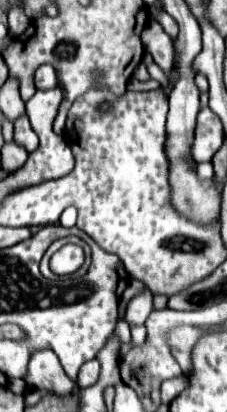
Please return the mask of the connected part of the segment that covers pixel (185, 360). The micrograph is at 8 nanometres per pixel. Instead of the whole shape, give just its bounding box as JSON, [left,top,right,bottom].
[168,326,204,375]

